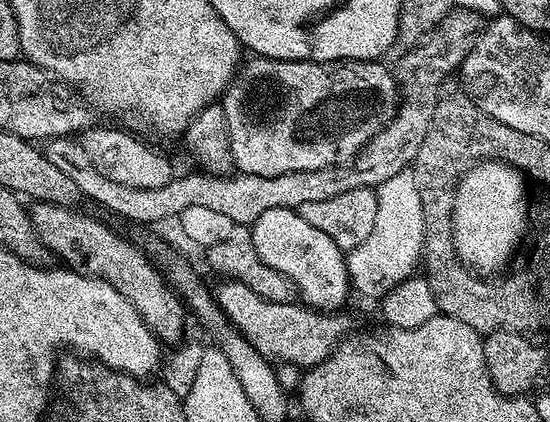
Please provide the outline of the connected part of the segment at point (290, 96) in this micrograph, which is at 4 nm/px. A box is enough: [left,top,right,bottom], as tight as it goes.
[223,57,397,177]

